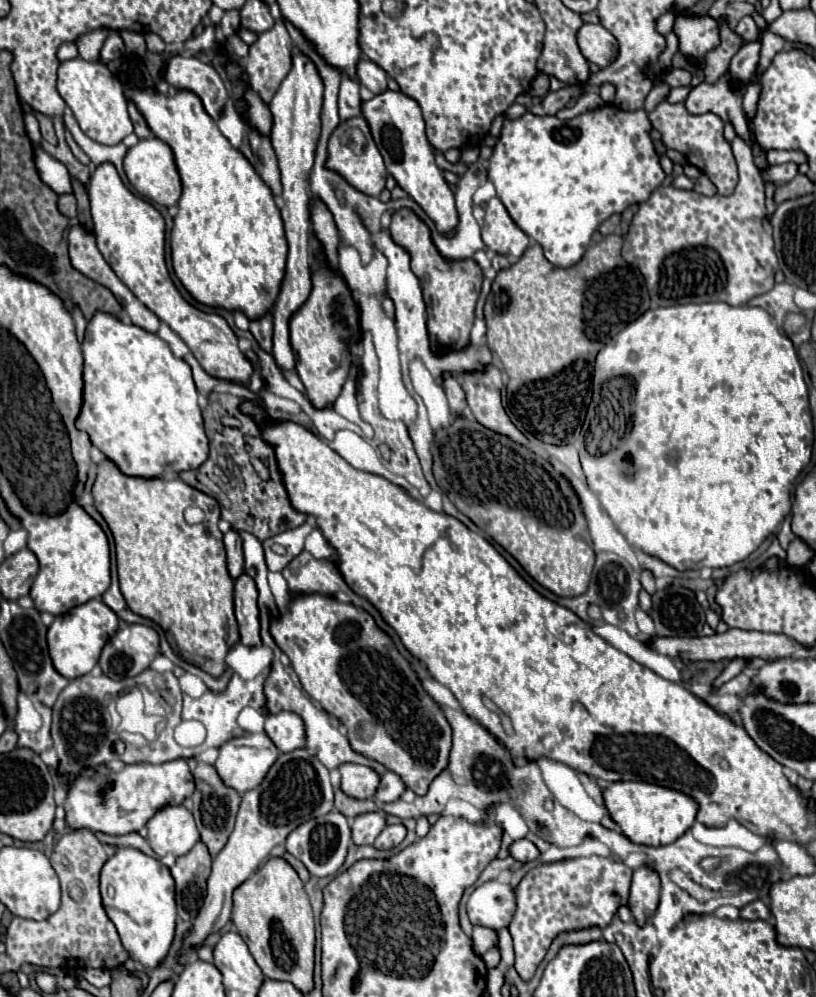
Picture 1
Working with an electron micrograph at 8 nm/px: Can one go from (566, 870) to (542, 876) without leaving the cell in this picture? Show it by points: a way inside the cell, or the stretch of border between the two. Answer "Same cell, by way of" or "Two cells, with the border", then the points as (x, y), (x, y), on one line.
Same cell, by way of (542, 874)

